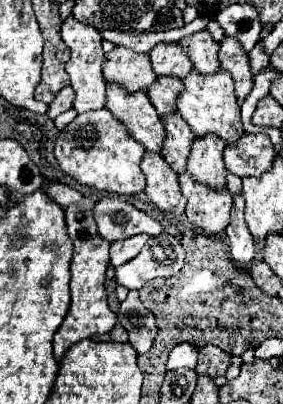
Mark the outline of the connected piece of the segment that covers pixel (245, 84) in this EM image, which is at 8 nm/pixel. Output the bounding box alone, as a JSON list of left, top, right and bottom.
[220,36,254,100]

